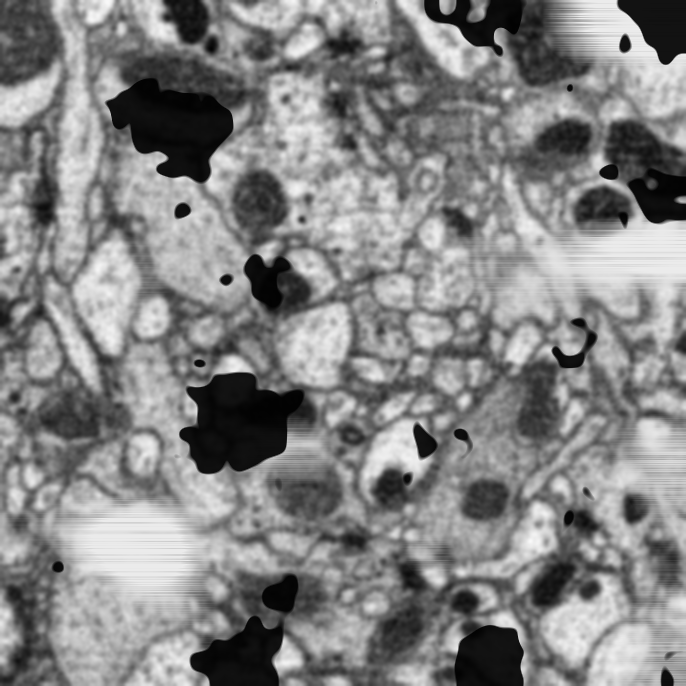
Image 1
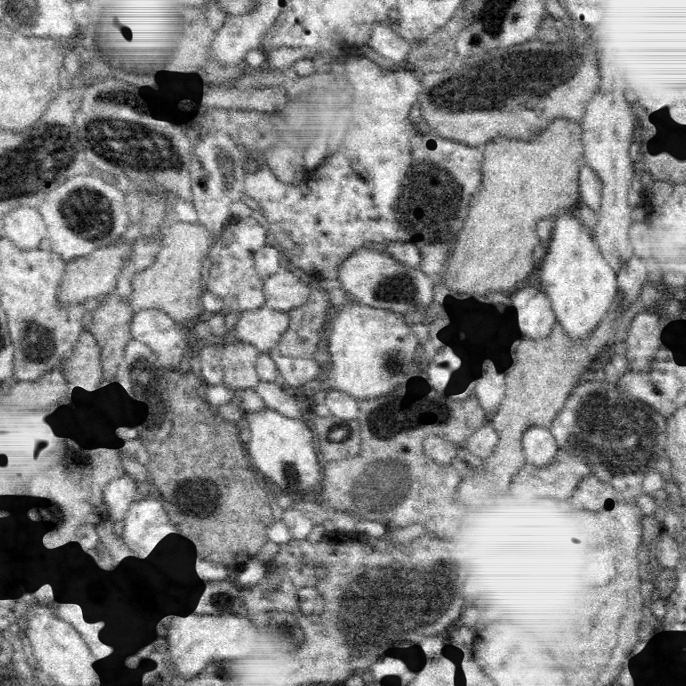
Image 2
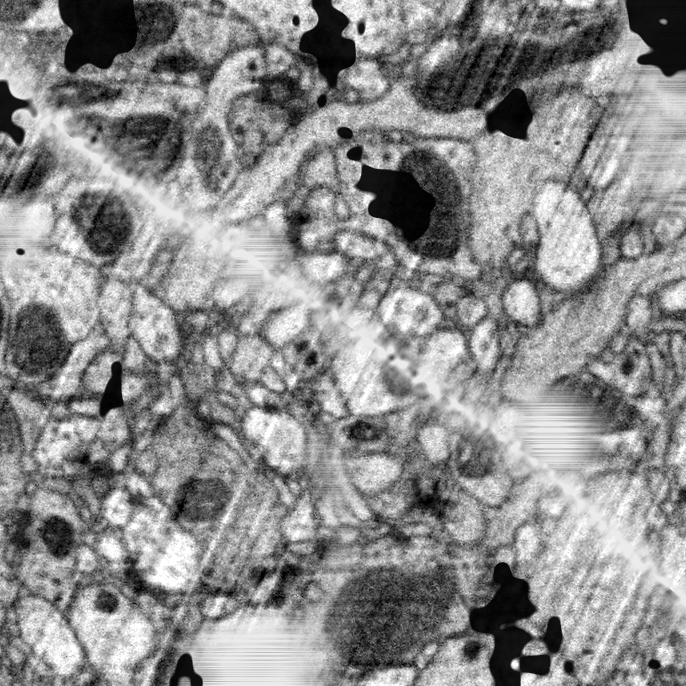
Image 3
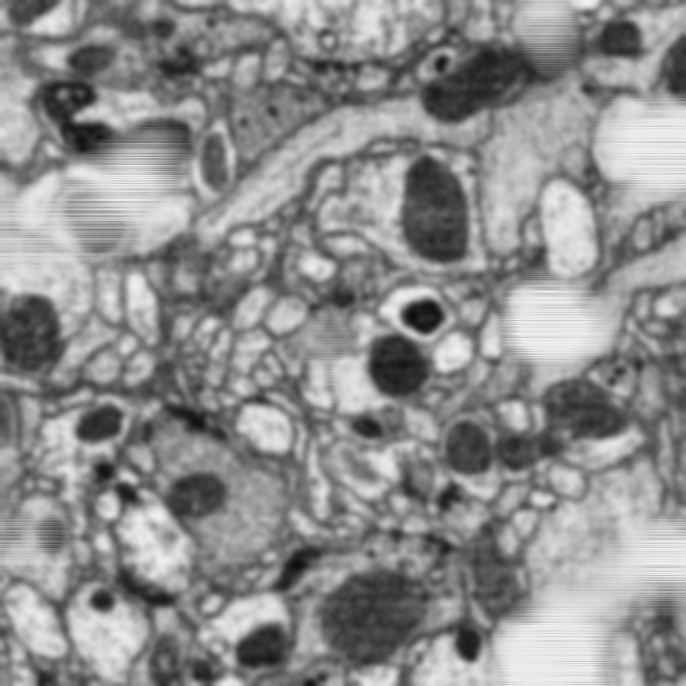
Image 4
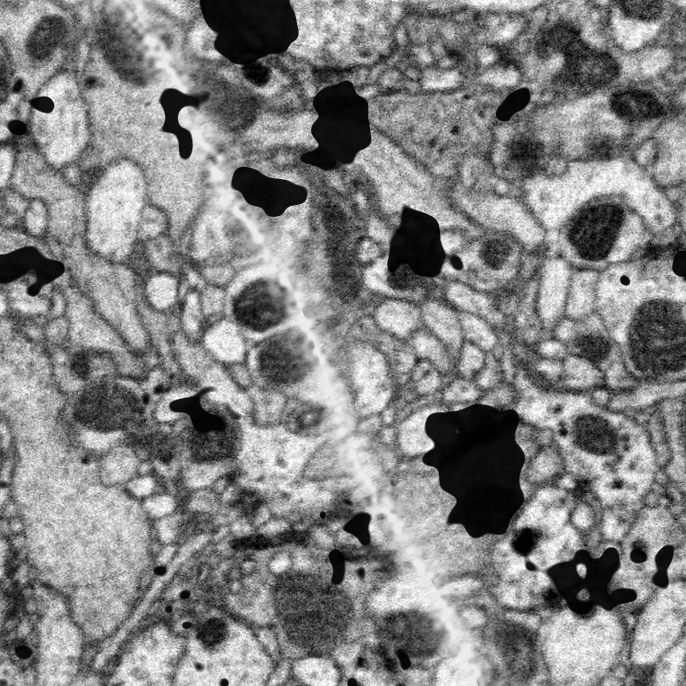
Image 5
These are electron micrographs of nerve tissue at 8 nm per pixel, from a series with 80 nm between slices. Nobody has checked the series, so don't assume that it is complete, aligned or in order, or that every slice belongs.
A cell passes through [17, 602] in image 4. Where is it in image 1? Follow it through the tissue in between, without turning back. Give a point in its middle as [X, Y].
[617, 658]

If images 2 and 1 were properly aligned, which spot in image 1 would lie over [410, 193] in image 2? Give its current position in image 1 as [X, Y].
[275, 193]

